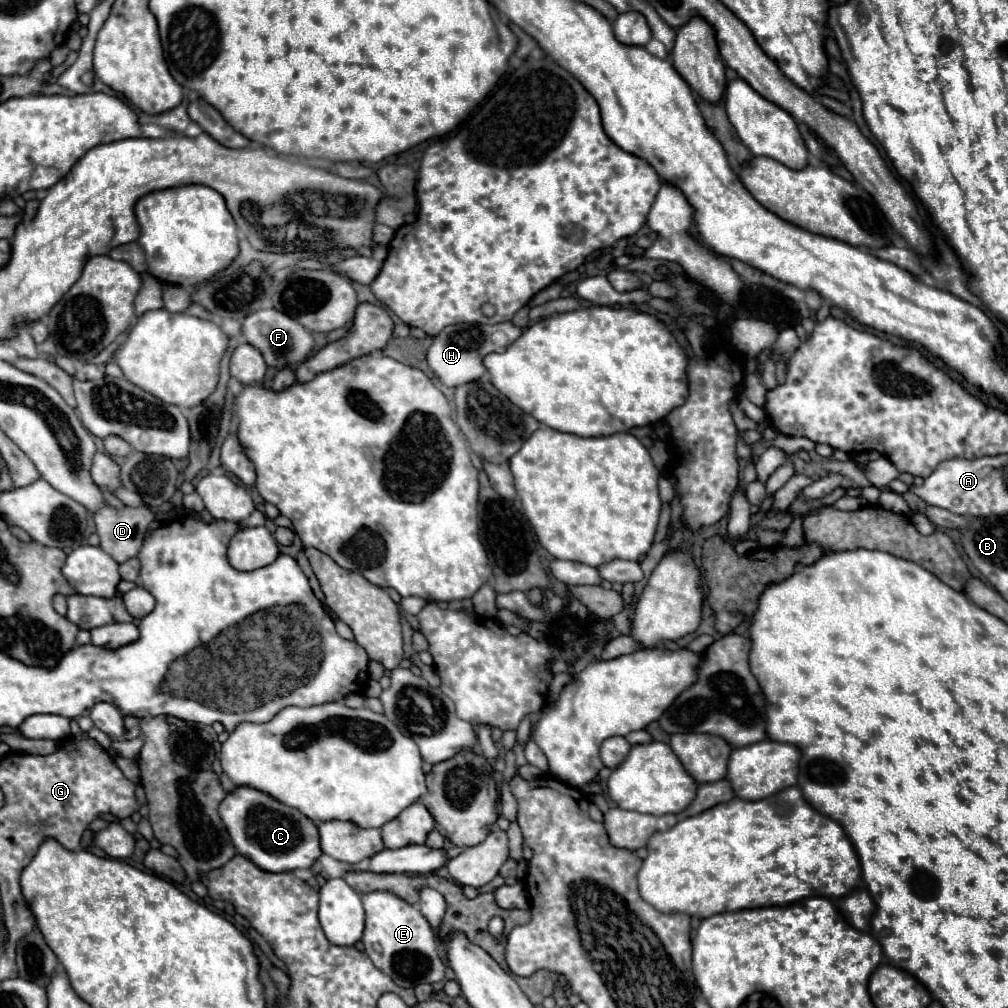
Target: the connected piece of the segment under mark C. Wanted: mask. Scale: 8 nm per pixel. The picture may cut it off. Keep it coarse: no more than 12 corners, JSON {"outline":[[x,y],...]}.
{"outline":[[241,786],[219,816],[235,850],[265,872],[311,868],[317,826]]}

